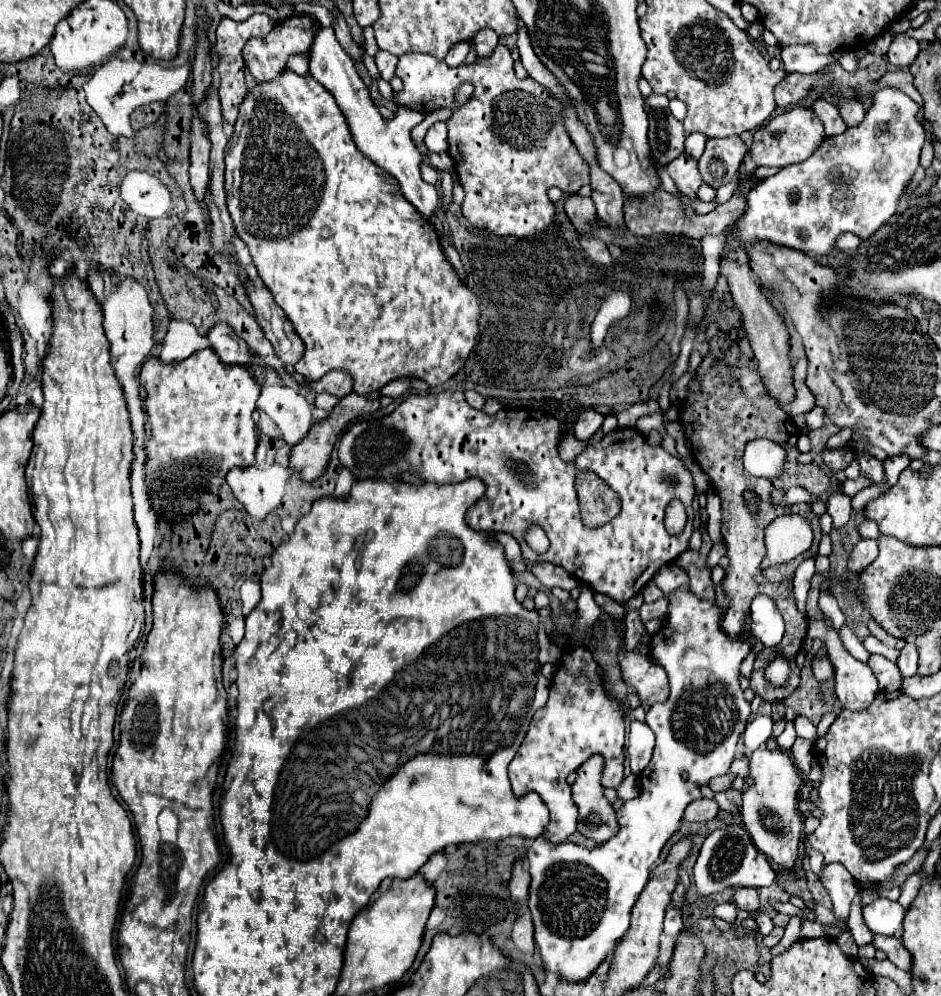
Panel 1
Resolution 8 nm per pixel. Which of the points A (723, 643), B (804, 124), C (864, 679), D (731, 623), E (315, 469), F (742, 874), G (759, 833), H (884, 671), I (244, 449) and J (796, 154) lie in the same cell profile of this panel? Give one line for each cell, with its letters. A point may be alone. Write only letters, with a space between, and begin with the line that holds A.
A
B J
C
D
E
F
G
H
I

